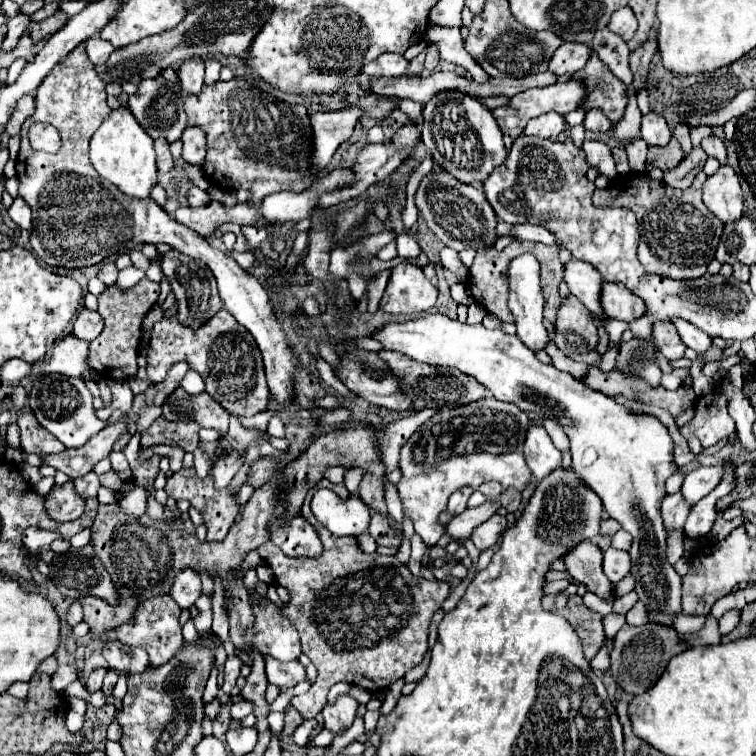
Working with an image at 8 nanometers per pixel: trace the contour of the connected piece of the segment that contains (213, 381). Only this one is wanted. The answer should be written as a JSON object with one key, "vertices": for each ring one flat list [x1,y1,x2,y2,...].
{"vertices":[[225,308,199,328,183,326,177,316,167,316,153,326,147,354,147,376,151,382,161,382,177,362,187,362,191,370,197,370,205,380,207,394,231,416,251,418,269,408,269,388,261,352,257,350,253,336,243,326,237,326,237,320]]}

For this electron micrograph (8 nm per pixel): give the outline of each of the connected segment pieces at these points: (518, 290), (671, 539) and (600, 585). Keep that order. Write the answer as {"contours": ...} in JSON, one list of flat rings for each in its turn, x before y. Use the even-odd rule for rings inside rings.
{"contours":[[[529,254,513,258,509,262,507,280,509,280,509,310,511,310,511,314,515,318,517,336,531,350,539,350,549,340,549,334,547,334,547,330,543,326,543,316,541,316,545,300,543,300,541,286,539,286,539,262,537,262,537,258,529,256]],[[673,530,673,534,667,536,667,562,675,564,683,556,683,532]],[[583,540,573,550,569,550,561,560,565,562,567,572,577,582,583,582,591,592,603,598,609,596,613,586,603,574,603,568,601,568,603,552,599,546,595,546,591,540]]]}

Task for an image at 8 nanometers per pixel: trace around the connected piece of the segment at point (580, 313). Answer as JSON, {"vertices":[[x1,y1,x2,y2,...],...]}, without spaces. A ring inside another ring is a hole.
{"vertices":[[569,296,563,300,557,322,555,322,555,334,553,340,559,346,565,356,571,360,589,364,589,366,599,366,601,364,601,354,597,352,597,330,593,324,591,312,577,302,577,298]]}

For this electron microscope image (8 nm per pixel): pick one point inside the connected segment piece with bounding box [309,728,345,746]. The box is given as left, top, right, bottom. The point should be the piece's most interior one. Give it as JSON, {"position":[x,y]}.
{"position":[325,737]}

